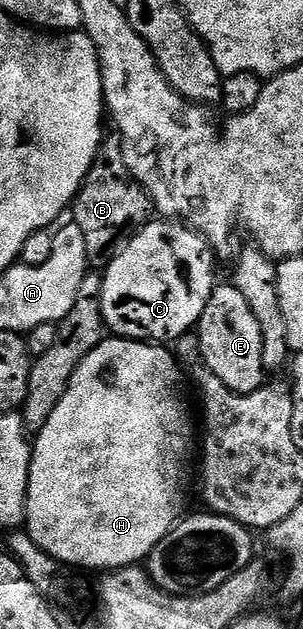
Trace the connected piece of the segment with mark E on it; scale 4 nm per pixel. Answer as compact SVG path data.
M232 285L221 286L214 286L207 309L203 309L203 317L195 328L201 349L200 362L211 369L227 389L240 395L255 393L267 379L263 365L263 329L259 329L259 320L251 313L251 305L247 305L243 293Z

